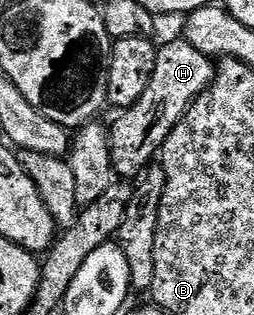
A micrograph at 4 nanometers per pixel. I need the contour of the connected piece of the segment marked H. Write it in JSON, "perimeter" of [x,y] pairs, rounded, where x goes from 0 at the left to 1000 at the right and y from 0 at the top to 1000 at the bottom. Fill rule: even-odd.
{"perimeter":[[[728,121],[673,127],[618,162],[618,197],[602,248],[571,279],[571,298],[520,343],[496,346],[484,368],[449,397],[433,397],[437,524],[469,565],[543,562],[630,492],[642,454],[665,425],[705,397],[720,365],[752,346],[752,321],[846,257],[850,206],[835,181],[776,159]]]}

